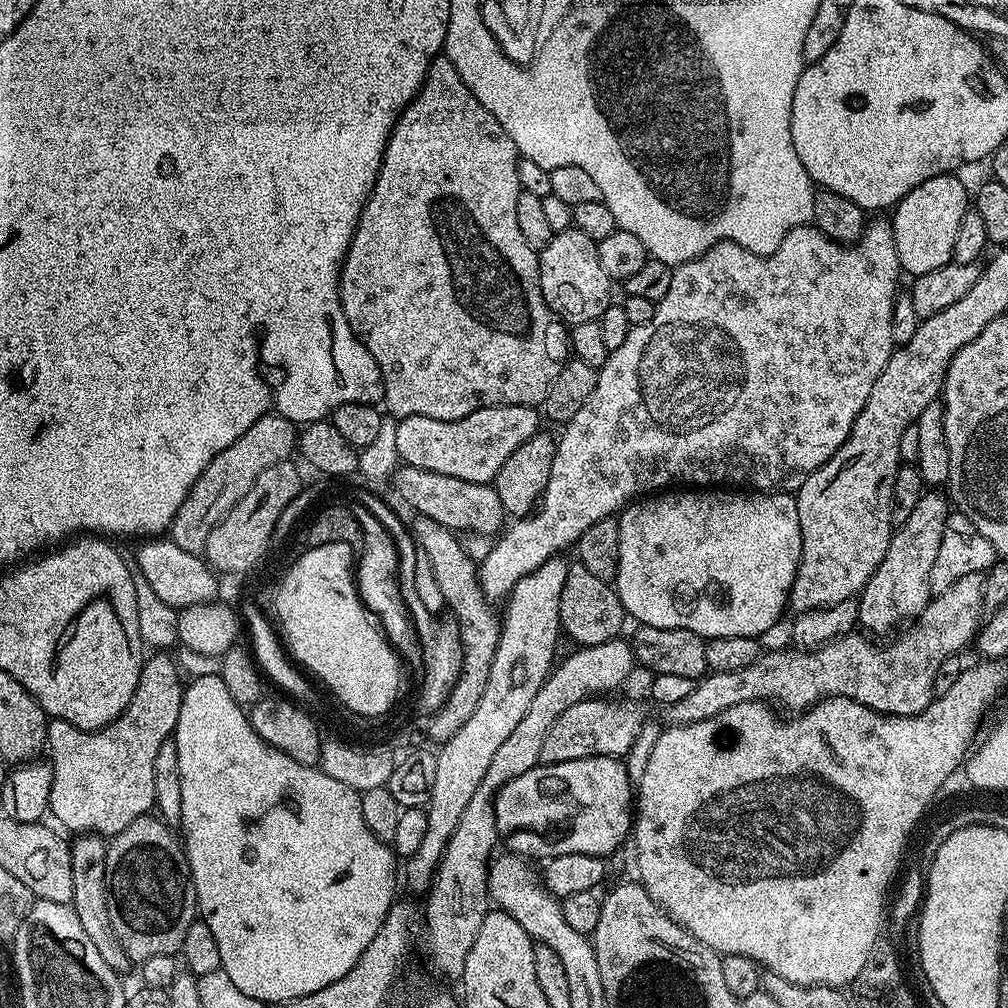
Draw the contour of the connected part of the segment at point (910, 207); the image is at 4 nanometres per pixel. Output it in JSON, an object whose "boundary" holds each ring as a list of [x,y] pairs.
{"boundary":[[[949,174],[935,176],[922,182],[922,186],[910,190],[910,194],[906,194],[906,198],[902,198],[891,213],[890,243],[898,246],[898,262],[907,275],[909,272],[909,277],[930,274],[930,270],[938,270],[952,263],[954,237],[958,234],[958,226],[962,223],[962,218],[970,211],[970,188],[968,192],[967,186],[958,177],[959,175]]]}

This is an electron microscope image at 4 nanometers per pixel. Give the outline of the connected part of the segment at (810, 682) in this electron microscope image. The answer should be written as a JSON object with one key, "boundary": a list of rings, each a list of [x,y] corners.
{"boundary":[[[982,572],[966,574],[958,578],[958,582],[950,586],[950,590],[935,593],[934,598],[929,600],[928,605],[922,610],[922,614],[911,621],[899,635],[892,638],[897,640],[889,639],[884,642],[889,644],[877,642],[864,634],[859,634],[860,636],[849,634],[811,650],[797,650],[795,647],[788,646],[785,652],[765,651],[750,666],[742,666],[742,670],[712,672],[705,675],[696,680],[694,690],[690,690],[690,695],[682,698],[682,702],[667,705],[669,721],[672,724],[702,722],[706,718],[714,718],[714,714],[722,714],[722,710],[730,710],[730,706],[738,706],[738,702],[755,700],[765,702],[781,700],[786,707],[796,708],[792,710],[807,710],[820,700],[825,700],[827,696],[845,696],[887,716],[916,716],[922,710],[926,710],[926,706],[930,706],[930,702],[936,696],[934,678],[937,677],[938,666],[941,666],[946,658],[963,653],[963,648],[967,644],[969,647],[975,641],[976,633],[980,631],[981,623],[986,616],[985,583],[986,576]]]}

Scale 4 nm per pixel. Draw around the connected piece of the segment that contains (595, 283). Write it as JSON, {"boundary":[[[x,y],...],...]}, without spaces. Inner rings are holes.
{"boundary":[[[568,226],[565,232],[557,231],[546,247],[539,249],[540,285],[546,302],[553,312],[569,325],[599,320],[613,303],[614,282],[598,262],[597,241],[586,238],[582,230]]]}

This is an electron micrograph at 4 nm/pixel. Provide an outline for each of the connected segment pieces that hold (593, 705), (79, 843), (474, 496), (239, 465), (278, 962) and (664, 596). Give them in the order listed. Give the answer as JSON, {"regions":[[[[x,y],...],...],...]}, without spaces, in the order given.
{"regions":[[[[616,698],[583,700],[574,702],[570,710],[562,710],[562,714],[558,714],[558,722],[554,722],[554,726],[550,726],[550,734],[546,734],[540,763],[574,762],[591,756],[627,757],[638,738],[640,727],[646,722],[646,716],[640,713],[638,705],[619,704],[612,699]]],[[[80,834],[71,841],[70,844],[70,874],[74,874],[74,898],[71,906],[74,914],[78,914],[78,923],[82,925],[82,930],[94,942],[98,954],[118,974],[124,974],[124,971],[130,967],[130,961],[126,950],[122,950],[122,942],[118,942],[118,934],[114,934],[114,926],[110,922],[110,906],[108,905],[108,895],[106,894],[106,858],[108,857],[109,841],[105,837],[95,834]]],[[[404,464],[397,467],[390,477],[396,492],[425,520],[433,520],[451,528],[457,534],[477,532],[495,537],[505,527],[506,513],[492,484],[462,482],[462,478],[450,478],[450,474],[434,474],[434,470],[418,470],[418,466]]],[[[275,414],[258,418],[258,422],[254,422],[254,426],[250,426],[250,430],[246,430],[246,434],[242,434],[234,446],[226,446],[226,450],[215,456],[206,470],[202,470],[190,494],[186,494],[186,502],[182,502],[174,514],[170,539],[182,546],[182,550],[203,553],[206,538],[210,538],[210,530],[214,530],[220,519],[239,502],[242,494],[254,486],[258,474],[262,474],[266,466],[274,466],[289,459],[293,455],[291,452],[295,453],[297,448],[298,428],[291,420]]],[[[219,674],[197,676],[187,681],[182,706],[178,710],[174,739],[178,750],[178,770],[182,778],[182,818],[178,828],[182,833],[184,857],[188,860],[192,885],[196,891],[199,919],[210,926],[210,931],[214,933],[214,939],[218,942],[220,967],[230,978],[230,982],[234,982],[234,986],[238,986],[242,994],[250,994],[250,998],[260,1001],[261,1005],[278,1006],[287,1000],[314,994],[314,990],[322,990],[322,986],[330,986],[338,982],[338,978],[350,974],[362,950],[366,950],[366,946],[374,942],[374,934],[378,934],[386,914],[392,909],[398,896],[397,857],[393,849],[366,826],[366,821],[362,818],[362,808],[358,805],[357,793],[339,784],[337,779],[331,779],[321,767],[294,762],[294,758],[282,754],[265,740],[258,738],[254,726],[248,720],[248,712],[241,704],[234,702],[234,698],[230,698],[230,690],[226,690],[226,682],[222,682]]],[[[664,490],[659,494],[648,494],[643,498],[637,499],[635,502],[627,505],[619,513],[618,516],[620,522],[620,541],[618,542],[618,574],[614,581],[614,587],[618,598],[622,602],[625,613],[629,617],[632,616],[637,620],[636,624],[646,627],[658,627],[658,628],[676,628],[680,630],[690,630],[694,634],[698,634],[705,638],[711,638],[717,640],[718,638],[734,638],[735,636],[755,636],[757,638],[763,637],[763,632],[768,632],[776,623],[780,620],[780,615],[783,614],[784,608],[789,607],[788,595],[792,592],[792,583],[796,577],[796,571],[798,570],[798,562],[800,561],[800,555],[802,554],[802,530],[798,526],[798,506],[796,505],[795,495],[786,492],[761,492],[759,490]]]]}

